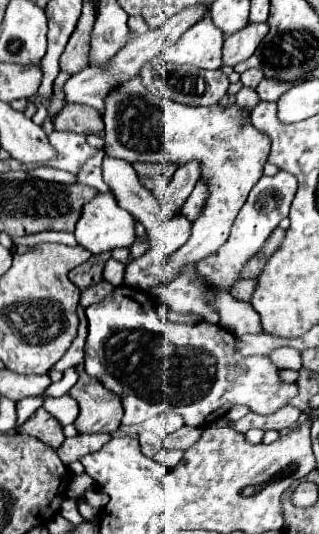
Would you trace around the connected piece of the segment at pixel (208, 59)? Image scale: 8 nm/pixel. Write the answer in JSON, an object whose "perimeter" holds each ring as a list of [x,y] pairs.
{"perimeter":[[[209,16],[193,24],[177,44],[171,46],[171,54],[161,52],[161,60],[165,64],[193,64],[197,68],[217,70],[221,68],[221,46],[223,46],[223,34]]]}

